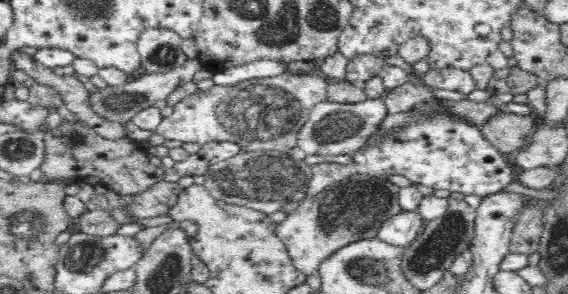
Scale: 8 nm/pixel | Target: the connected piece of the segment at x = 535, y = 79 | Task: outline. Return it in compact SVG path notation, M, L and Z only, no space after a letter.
M506 66L492 72L492 77L485 90L492 95L500 95L500 93L525 94L528 89L533 88L539 81L540 78L537 75L524 71L518 66Z

